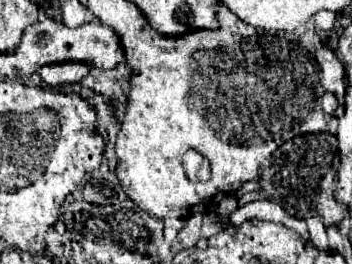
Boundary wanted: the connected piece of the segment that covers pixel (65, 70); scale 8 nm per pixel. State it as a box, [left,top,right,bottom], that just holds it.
[38,65,88,87]

